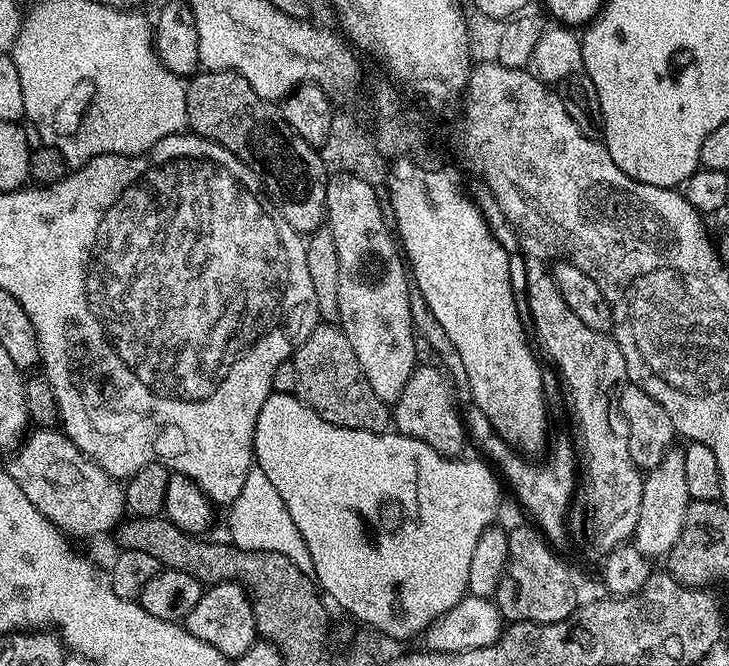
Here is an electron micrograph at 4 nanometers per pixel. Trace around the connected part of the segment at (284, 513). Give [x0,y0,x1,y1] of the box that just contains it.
[227,466,315,581]

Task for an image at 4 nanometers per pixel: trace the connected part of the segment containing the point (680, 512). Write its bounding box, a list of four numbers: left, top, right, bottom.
[634,446,690,558]

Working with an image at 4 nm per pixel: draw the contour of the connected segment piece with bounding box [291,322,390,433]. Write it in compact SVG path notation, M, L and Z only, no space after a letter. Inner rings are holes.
M335 323L317 324L316 329L296 347L291 362L296 371L295 395L319 416L326 418L326 422L378 433L389 427L389 405L383 404L378 394L370 390L366 374L362 374L362 366L358 366L354 346L350 346L346 334Z

